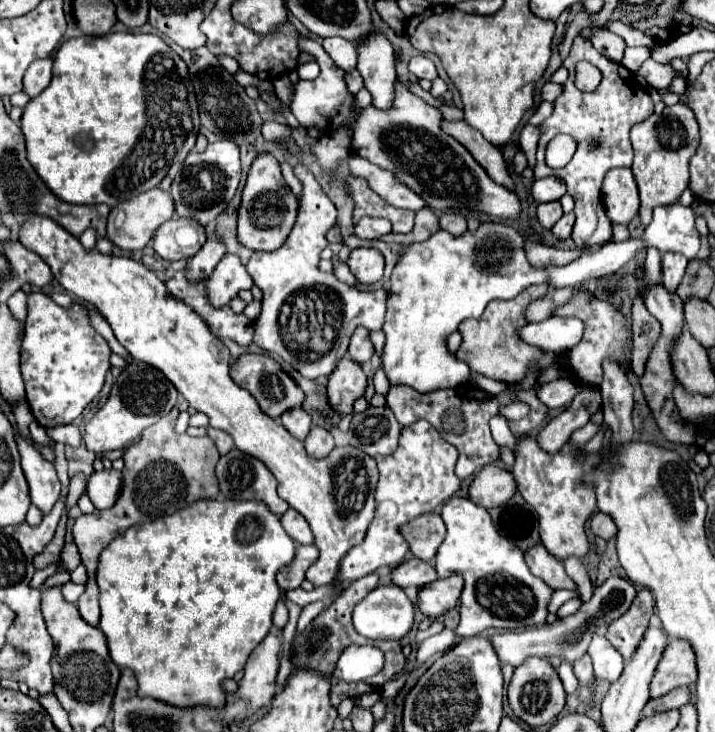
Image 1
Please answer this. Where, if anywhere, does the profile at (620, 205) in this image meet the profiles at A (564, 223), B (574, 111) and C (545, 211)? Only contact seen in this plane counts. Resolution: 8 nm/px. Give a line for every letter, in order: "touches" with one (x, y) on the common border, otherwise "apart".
A: apart
B: touches (601, 191)
C: apart

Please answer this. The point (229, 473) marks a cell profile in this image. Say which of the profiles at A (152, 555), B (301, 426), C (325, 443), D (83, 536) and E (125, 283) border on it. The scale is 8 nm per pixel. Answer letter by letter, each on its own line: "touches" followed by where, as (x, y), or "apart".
A: touches (255, 501)
B: apart
C: apart
D: touches (216, 477)
E: touches (268, 470)

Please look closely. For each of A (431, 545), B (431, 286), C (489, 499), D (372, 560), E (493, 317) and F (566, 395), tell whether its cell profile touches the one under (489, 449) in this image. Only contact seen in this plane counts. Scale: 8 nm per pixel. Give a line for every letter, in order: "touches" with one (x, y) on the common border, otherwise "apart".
A: apart
B: touches (429, 392)
C: touches (485, 465)
D: touches (443, 439)
E: touches (549, 366)
F: touches (538, 395)

